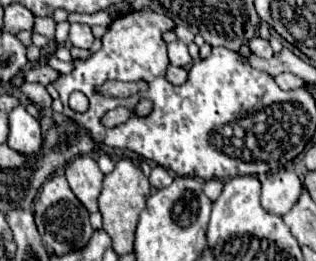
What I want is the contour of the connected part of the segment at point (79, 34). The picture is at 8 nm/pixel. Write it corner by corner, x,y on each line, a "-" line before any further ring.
72,23
70,27
70,43
74,47
82,47
82,49
90,49
94,41
94,35
90,31
88,25
82,25
82,23

